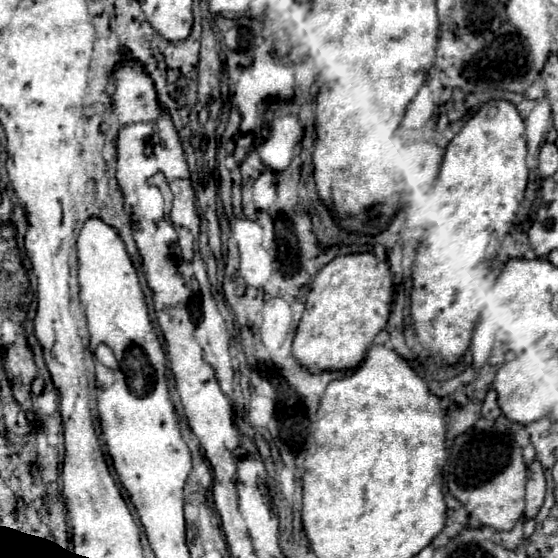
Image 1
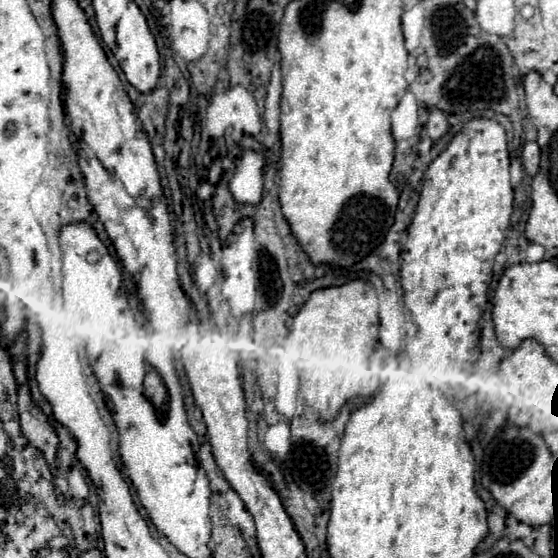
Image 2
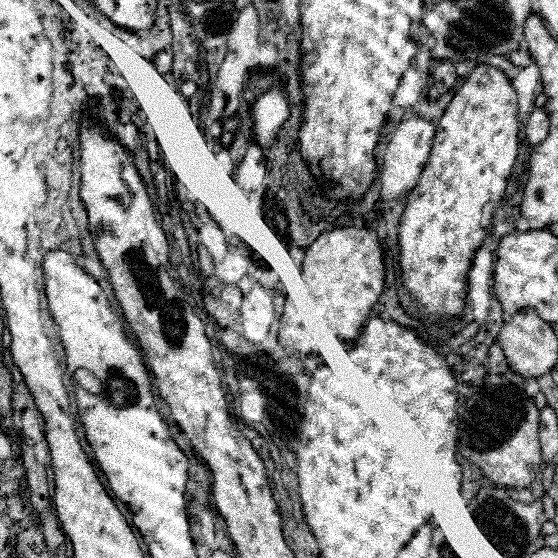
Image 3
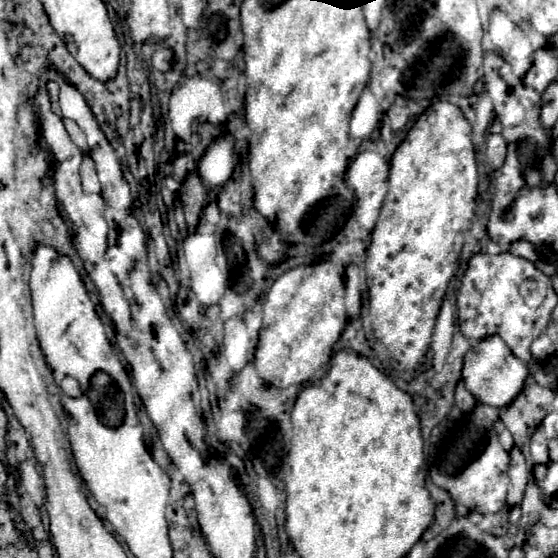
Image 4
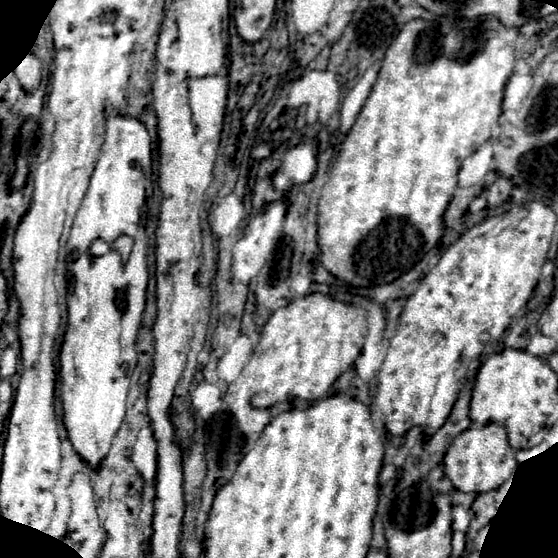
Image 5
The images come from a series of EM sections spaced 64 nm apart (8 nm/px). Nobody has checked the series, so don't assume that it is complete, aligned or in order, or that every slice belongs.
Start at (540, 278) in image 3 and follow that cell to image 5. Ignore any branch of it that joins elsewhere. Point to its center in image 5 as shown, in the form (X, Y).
(514, 389)

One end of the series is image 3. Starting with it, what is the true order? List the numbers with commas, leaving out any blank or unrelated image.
3, 1, 4, 2, 5

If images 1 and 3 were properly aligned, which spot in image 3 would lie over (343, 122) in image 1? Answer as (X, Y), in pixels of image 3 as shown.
(325, 96)

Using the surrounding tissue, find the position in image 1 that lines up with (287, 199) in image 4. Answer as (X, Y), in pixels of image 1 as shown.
(343, 193)

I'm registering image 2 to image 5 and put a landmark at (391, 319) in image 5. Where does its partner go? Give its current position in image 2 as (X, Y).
(393, 290)

